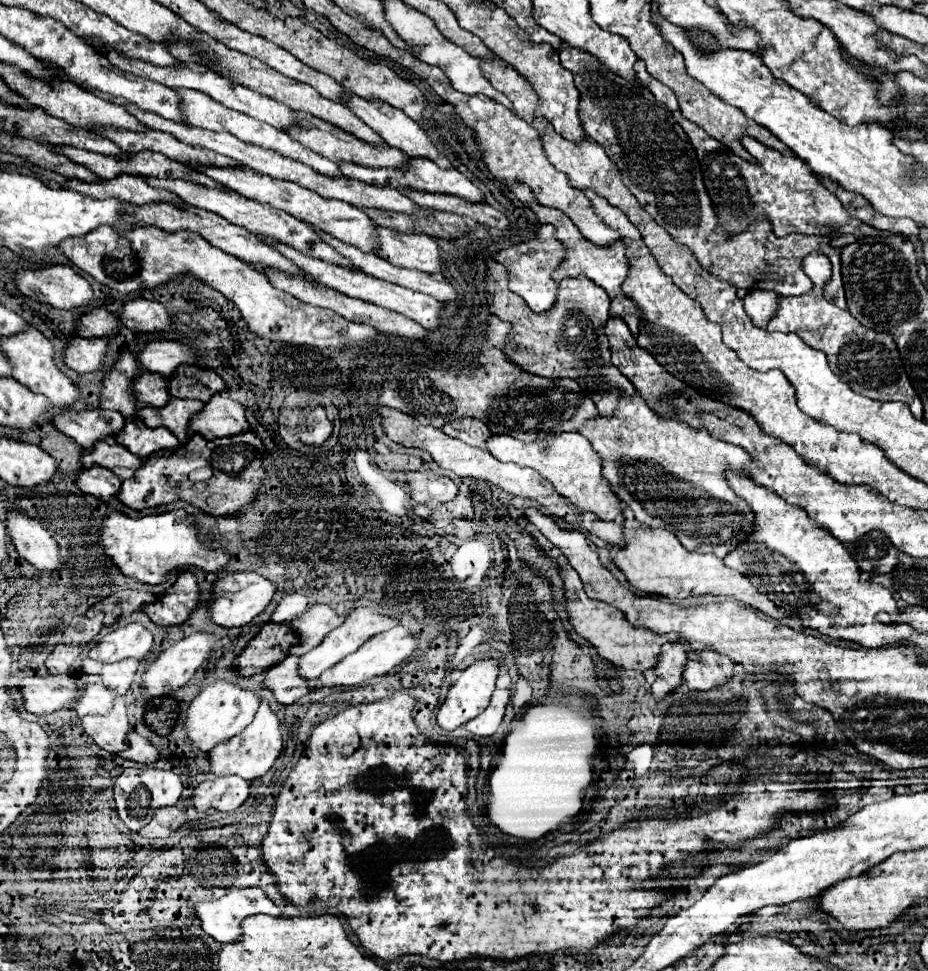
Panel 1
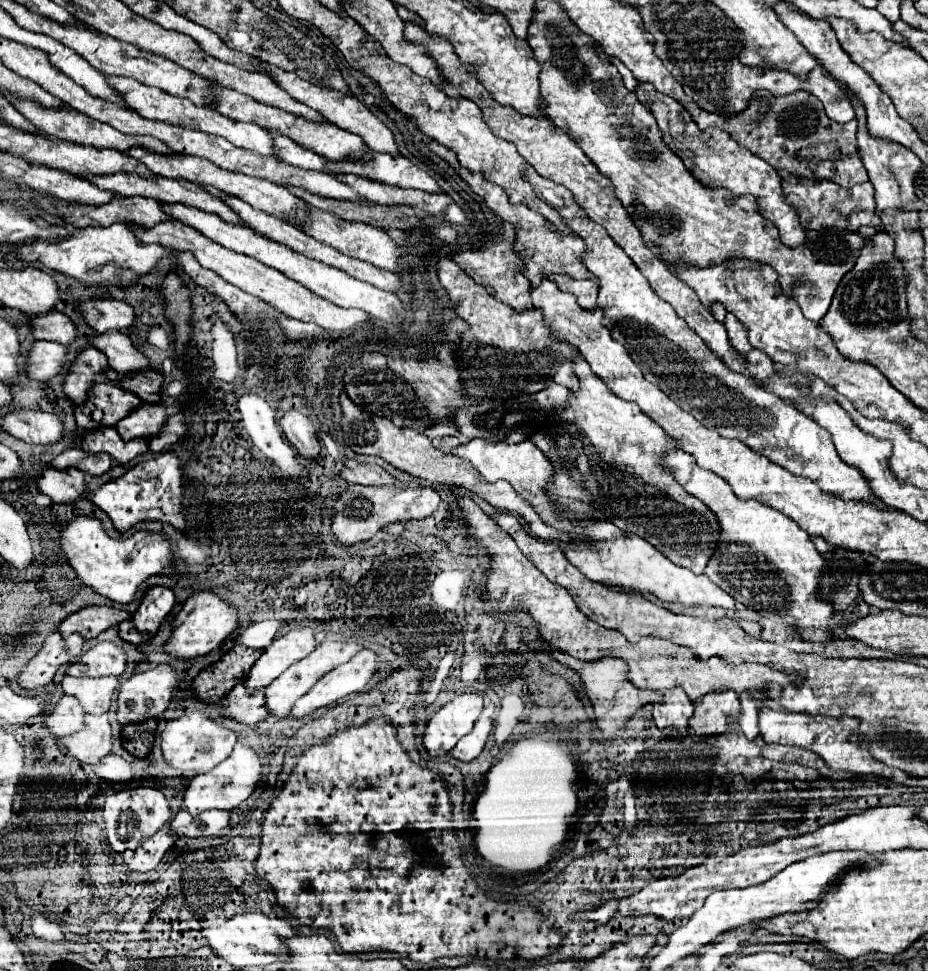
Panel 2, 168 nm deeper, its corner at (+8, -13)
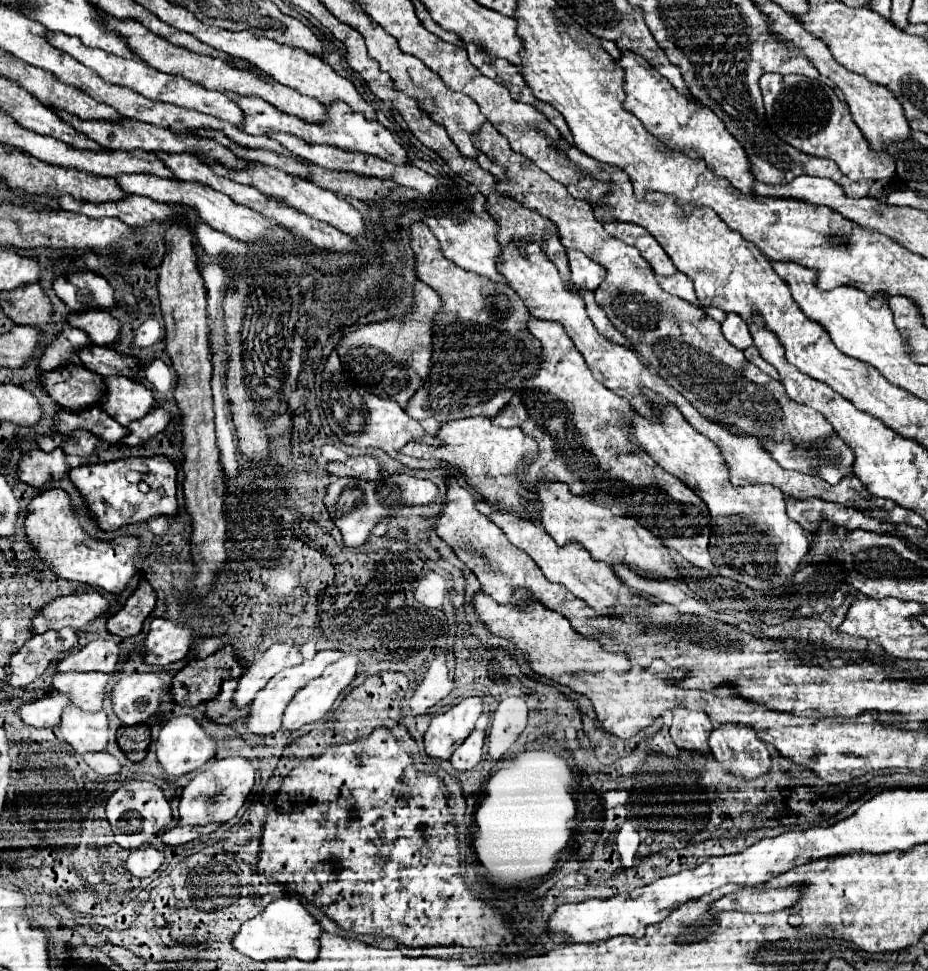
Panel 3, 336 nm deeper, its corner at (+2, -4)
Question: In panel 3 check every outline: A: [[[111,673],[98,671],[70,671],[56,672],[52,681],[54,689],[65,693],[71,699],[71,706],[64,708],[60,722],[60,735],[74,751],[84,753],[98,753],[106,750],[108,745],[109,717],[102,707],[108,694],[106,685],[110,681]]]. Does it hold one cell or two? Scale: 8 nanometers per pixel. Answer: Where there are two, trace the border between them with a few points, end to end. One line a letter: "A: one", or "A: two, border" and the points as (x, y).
A: two, border (71, 705), (74, 704), (87, 711), (101, 710)

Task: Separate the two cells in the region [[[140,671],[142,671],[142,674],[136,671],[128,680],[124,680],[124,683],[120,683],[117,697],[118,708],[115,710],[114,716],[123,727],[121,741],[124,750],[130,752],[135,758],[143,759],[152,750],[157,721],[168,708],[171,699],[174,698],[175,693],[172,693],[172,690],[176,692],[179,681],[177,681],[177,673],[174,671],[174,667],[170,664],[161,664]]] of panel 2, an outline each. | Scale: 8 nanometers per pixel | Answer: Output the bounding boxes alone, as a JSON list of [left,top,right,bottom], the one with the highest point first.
[[114,664,179,727],[122,719,157,759]]

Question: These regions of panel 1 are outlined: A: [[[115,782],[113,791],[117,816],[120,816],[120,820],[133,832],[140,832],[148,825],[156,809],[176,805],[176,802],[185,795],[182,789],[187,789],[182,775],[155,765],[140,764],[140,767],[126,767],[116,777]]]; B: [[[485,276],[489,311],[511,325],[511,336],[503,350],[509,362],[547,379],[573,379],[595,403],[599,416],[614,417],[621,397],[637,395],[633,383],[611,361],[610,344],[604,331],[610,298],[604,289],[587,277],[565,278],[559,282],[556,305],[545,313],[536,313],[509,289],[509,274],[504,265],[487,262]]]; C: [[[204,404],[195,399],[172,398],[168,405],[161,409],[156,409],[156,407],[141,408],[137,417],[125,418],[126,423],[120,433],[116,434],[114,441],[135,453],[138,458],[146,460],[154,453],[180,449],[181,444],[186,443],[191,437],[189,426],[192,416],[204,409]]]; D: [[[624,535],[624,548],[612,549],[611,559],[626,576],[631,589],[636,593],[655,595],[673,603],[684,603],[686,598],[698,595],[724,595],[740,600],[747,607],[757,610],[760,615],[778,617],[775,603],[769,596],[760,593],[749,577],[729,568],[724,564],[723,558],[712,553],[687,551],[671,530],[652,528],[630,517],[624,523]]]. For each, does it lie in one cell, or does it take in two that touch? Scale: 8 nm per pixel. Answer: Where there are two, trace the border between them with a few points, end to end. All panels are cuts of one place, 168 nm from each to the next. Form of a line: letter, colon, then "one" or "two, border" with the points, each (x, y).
A: one
B: one
C: two, border (137, 417), (151, 427), (165, 427), (180, 444)
D: one

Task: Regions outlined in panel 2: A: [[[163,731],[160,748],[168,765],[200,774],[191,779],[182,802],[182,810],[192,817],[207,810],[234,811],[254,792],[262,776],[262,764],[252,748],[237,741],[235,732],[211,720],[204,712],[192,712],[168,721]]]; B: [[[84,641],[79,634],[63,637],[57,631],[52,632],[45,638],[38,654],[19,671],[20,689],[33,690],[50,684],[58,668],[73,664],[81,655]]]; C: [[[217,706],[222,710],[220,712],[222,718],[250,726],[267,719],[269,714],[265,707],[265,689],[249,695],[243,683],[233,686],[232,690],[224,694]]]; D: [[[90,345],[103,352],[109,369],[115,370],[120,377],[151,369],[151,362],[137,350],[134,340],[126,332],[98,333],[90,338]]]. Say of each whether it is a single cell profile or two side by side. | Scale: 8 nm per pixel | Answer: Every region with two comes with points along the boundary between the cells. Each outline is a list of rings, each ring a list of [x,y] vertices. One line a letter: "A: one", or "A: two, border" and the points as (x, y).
A: two, border (238, 742), (222, 761), (200, 774)
B: one
C: one
D: one

